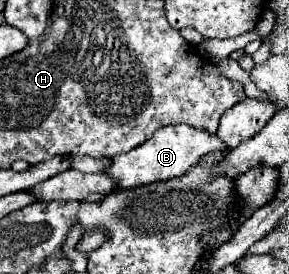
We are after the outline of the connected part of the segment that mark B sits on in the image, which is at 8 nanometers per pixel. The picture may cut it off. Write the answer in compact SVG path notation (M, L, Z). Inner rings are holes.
M188 124L166 126L166 128L156 130L150 140L136 146L128 154L118 154L116 158L112 158L106 174L112 176L120 184L120 188L148 186L148 184L154 184L154 182L166 182L170 178L178 178L188 168L198 164L206 154L222 152L222 150L226 150L226 144L216 134L210 134L208 130L194 128L194 126L188 126Z

